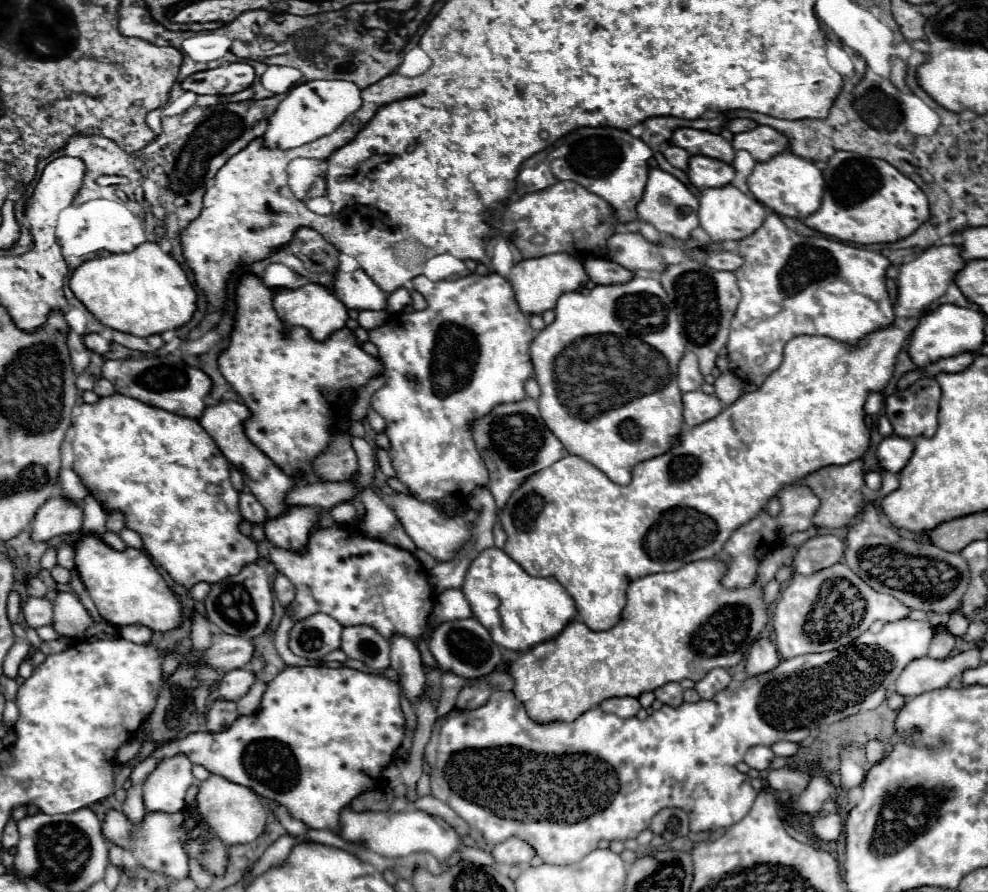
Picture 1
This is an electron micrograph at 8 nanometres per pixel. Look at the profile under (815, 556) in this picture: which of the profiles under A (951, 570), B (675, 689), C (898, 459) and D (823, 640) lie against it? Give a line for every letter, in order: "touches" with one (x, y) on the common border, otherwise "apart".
A: touches (844, 549)
B: apart
C: apart
D: touches (816, 571)

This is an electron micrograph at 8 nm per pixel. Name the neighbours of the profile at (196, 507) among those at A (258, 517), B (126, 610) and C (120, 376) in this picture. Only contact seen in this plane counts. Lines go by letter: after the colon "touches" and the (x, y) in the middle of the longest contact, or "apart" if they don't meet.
A: touches (239, 507)
B: touches (149, 557)
C: touches (155, 407)

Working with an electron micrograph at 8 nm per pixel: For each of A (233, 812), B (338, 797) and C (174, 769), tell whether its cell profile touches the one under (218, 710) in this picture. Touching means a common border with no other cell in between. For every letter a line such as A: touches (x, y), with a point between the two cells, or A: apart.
A: apart
B: touches (220, 731)
C: apart

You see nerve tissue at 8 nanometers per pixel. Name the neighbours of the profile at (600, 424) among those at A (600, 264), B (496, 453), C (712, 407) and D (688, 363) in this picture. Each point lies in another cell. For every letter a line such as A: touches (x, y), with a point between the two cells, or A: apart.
A: touches (616, 283)
B: touches (549, 428)
C: touches (681, 409)
D: touches (677, 373)

